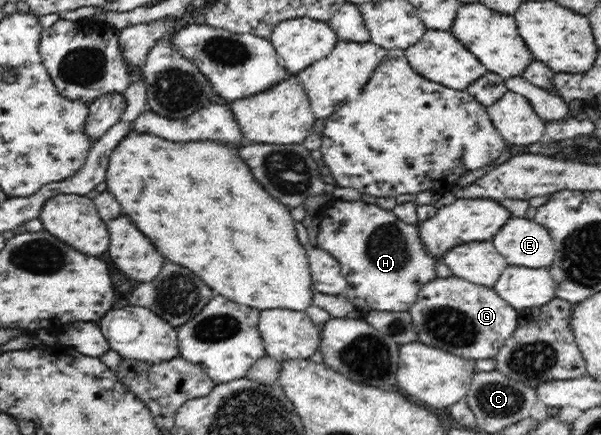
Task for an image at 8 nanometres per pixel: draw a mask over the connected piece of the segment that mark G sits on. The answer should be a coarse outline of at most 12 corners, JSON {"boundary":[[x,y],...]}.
{"boundary":[[457,276],[423,285],[417,341],[494,358],[518,311]]}

